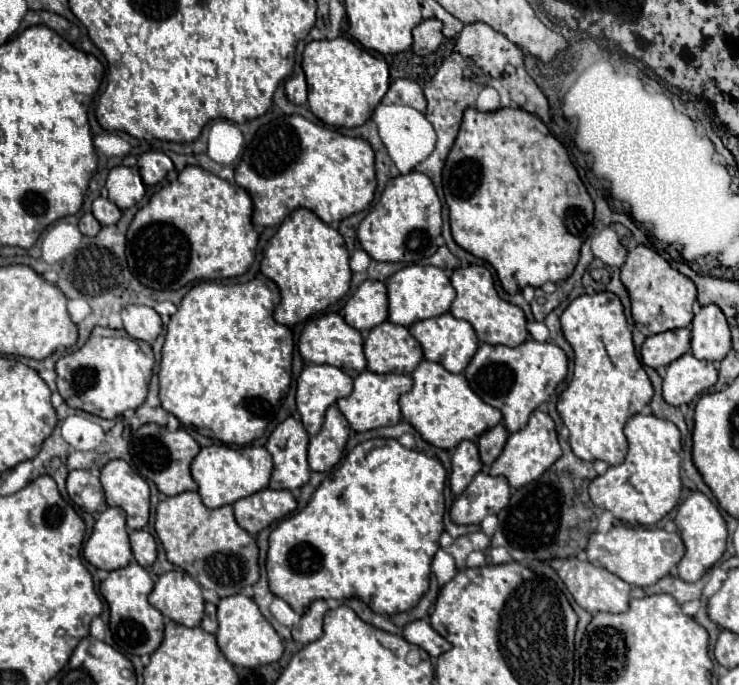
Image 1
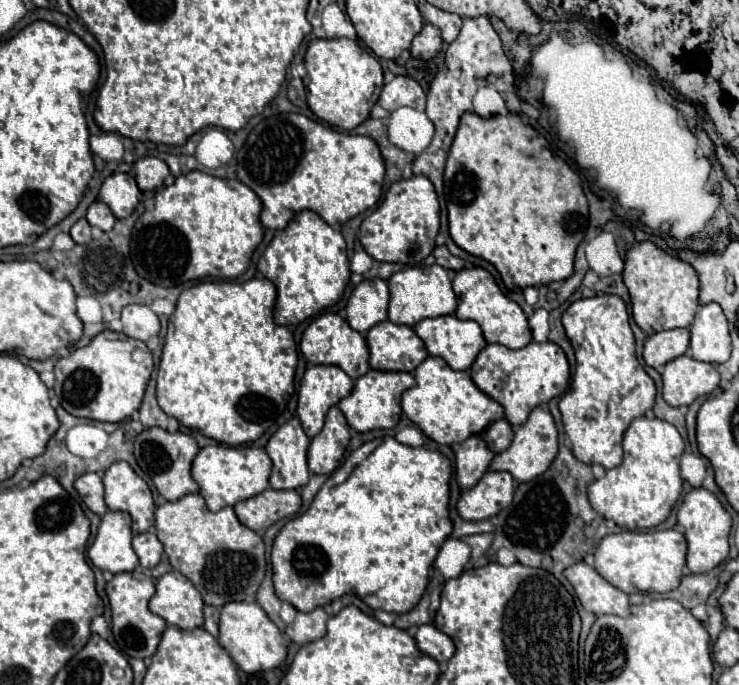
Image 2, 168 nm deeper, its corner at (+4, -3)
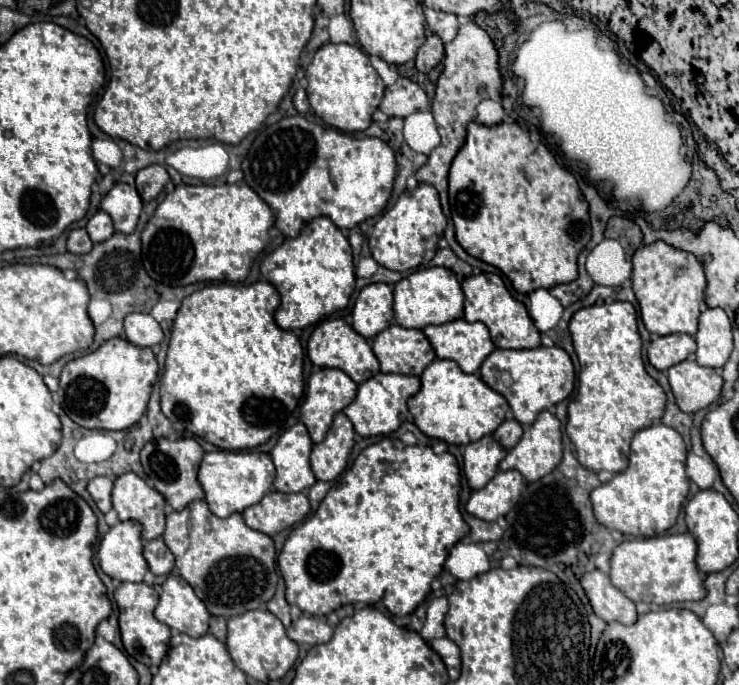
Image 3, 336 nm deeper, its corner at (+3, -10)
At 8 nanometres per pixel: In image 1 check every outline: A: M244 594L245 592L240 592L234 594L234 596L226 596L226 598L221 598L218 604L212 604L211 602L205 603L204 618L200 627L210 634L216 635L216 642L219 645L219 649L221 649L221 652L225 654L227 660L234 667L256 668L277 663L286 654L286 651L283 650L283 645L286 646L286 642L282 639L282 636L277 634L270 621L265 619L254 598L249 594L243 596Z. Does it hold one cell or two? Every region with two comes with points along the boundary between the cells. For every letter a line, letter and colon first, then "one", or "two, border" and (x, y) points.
A: two, border (216, 604), (216, 619), (216, 634)

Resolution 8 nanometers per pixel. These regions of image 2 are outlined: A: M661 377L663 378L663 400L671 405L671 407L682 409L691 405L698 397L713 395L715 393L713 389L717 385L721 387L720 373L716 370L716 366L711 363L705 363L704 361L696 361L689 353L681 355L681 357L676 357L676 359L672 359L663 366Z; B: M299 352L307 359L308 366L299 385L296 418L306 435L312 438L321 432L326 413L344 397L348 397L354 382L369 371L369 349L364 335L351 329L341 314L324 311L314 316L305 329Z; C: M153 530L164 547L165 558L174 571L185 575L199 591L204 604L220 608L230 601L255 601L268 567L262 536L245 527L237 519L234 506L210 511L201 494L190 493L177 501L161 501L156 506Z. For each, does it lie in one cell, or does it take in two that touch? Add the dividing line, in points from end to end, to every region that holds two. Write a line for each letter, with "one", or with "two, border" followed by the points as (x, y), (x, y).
A: one
B: two, border (309, 365), (311, 363), (335, 364), (354, 381)
C: one

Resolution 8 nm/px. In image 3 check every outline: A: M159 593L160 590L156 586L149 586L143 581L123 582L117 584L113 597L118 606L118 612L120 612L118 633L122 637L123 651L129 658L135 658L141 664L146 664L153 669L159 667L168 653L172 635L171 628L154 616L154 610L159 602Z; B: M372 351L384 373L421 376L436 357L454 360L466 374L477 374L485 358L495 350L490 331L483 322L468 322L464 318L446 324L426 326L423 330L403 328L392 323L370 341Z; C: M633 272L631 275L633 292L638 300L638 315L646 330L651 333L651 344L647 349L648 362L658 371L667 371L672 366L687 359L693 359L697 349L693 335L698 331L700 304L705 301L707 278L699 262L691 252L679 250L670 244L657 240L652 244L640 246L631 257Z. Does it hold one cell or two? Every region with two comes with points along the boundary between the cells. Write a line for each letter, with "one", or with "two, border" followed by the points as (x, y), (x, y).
A: one
B: two, border (423, 330), (429, 343), (436, 356)
C: two, border (692, 335), (675, 332), (665, 335), (654, 335), (652, 337)

